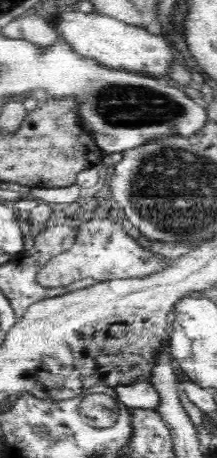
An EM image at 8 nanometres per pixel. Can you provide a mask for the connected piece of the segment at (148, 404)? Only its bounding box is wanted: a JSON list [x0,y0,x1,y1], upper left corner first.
[114,381,160,409]

